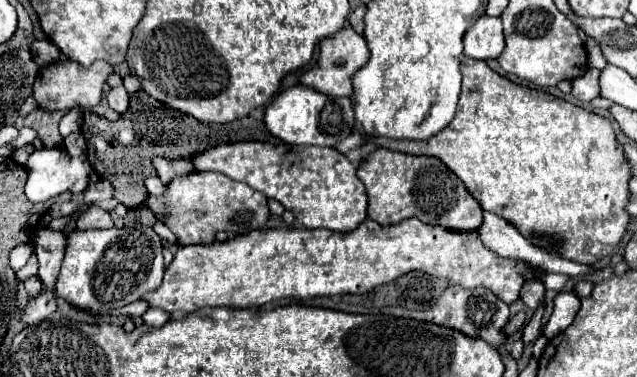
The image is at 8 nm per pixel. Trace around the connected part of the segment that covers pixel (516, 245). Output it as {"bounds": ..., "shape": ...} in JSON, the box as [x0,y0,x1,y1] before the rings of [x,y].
{"bounds":[480,213,596,275],"shape":[[[484,213],[484,223],[480,227],[480,237],[490,247],[502,257],[512,257],[512,259],[524,259],[530,263],[530,267],[540,267],[550,273],[564,273],[564,275],[592,275],[596,267],[580,265],[570,259],[546,253],[538,247],[534,247],[520,231],[510,225],[506,219],[494,215],[494,213]]]}

